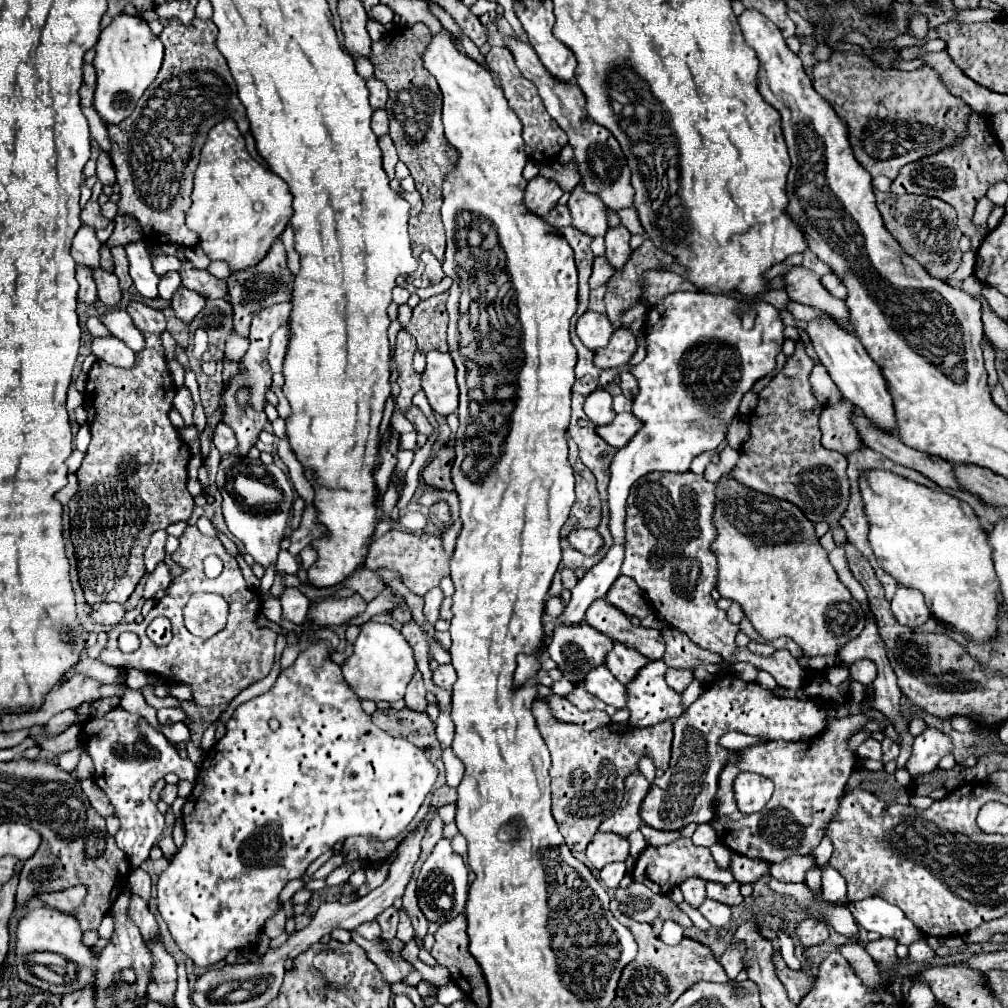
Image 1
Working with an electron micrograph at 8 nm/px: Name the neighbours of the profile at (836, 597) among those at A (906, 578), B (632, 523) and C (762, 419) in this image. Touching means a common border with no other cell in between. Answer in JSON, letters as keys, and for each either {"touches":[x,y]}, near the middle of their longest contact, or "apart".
{"A":"apart","B":{"touches":[715,536]},"C":{"touches":[773,497]}}

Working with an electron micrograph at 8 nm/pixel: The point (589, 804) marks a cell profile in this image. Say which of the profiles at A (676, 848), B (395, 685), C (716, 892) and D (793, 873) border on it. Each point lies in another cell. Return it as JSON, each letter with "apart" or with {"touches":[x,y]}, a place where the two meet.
{"A":"apart","B":"apart","C":"apart","D":"apart"}

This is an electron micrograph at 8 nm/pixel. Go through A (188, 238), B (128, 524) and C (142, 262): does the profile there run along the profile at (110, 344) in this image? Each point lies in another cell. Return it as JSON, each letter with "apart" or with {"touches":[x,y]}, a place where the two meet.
{"A":"apart","B":{"touches":[117,366]},"C":"apart"}

